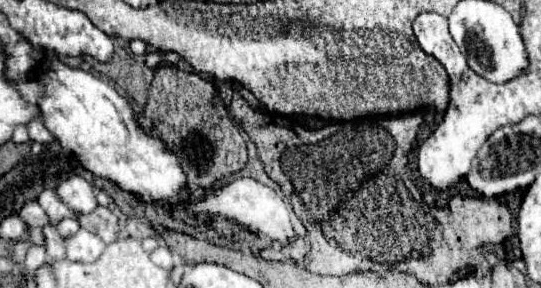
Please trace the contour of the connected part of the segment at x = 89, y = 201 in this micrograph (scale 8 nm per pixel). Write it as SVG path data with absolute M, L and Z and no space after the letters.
M79 175L69 177L57 185L57 197L75 213L91 213L97 207L97 199L93 195L93 187Z

